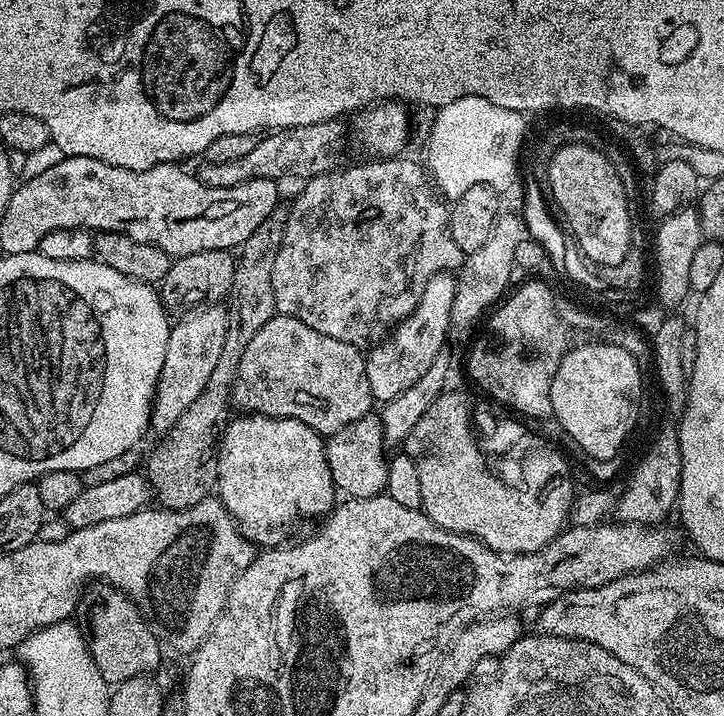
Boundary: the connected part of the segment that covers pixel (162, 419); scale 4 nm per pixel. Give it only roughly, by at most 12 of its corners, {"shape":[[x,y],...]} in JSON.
{"shape":[[212,302],[168,329],[151,431],[168,432],[206,390],[226,342]]}

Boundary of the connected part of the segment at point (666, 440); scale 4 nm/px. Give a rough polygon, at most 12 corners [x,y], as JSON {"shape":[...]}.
{"shape":[[677,425],[632,468],[615,515],[660,526],[680,499]]}

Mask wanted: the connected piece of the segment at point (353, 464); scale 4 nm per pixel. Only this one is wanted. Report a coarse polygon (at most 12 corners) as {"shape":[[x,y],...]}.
{"shape":[[379,415],[327,437],[337,489],[354,500],[384,492],[390,456]]}

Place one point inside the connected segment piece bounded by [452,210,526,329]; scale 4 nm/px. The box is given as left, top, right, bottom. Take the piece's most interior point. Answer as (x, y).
(483, 276)

